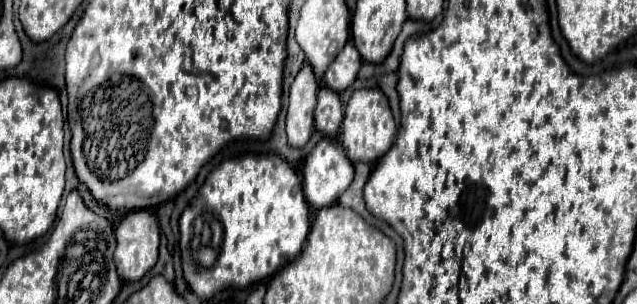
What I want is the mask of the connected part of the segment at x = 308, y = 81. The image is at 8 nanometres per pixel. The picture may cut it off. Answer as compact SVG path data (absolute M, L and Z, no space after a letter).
M305 63L297 73L291 93L289 93L289 109L287 109L287 137L291 147L305 147L313 133L313 107L317 101L319 81L315 79L313 69Z

